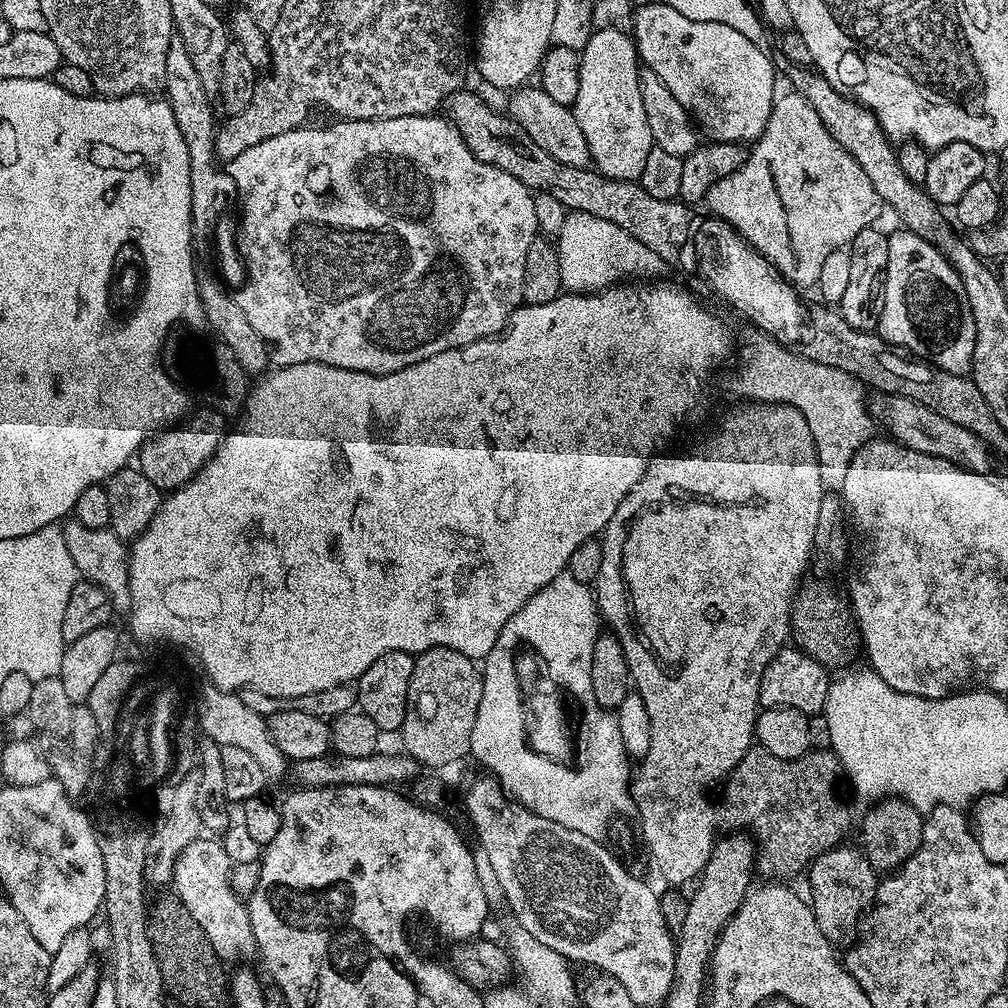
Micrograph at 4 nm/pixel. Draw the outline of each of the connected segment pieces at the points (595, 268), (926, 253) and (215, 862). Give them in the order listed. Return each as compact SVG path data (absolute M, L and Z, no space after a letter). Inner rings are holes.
M569 212L564 220L564 224L560 228L558 235L555 237L556 253L560 255L558 258L558 266L560 267L560 287L568 294L587 294L589 292L599 292L605 288L619 285L627 276L648 276L644 278L656 278L666 264L665 257L654 254L654 250L650 250L650 246L642 246L642 242L638 242L638 238L630 238L630 234L626 234L626 230L622 230L622 226L614 226L614 222L606 222L606 218L594 218L594 214L586 214L585 212Z
M899 231L887 233L890 258L886 262L886 298L878 334L893 348L950 374L971 373L976 331L962 278L929 240Z
M199 838L190 842L176 860L174 874L170 881L175 895L190 910L194 922L202 926L212 949L219 954L221 961L229 962L236 956L253 955L256 952L256 939L250 926L248 905L241 893L234 887L232 860L228 852L219 844L219 839Z

